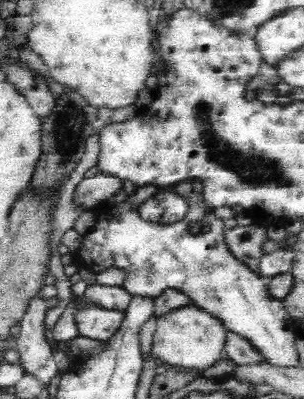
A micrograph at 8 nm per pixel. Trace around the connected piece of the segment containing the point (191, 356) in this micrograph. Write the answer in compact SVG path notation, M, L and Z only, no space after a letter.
M195 305L172 310L157 319L157 328L153 338L153 353L163 364L173 368L189 370L207 370L223 358L225 331L220 320L207 314Z

